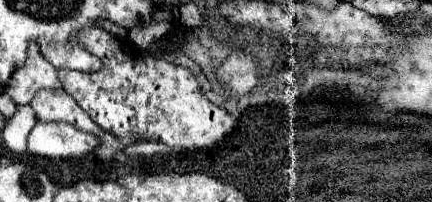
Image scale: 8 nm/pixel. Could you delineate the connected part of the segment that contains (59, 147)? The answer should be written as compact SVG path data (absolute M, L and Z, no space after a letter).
M37 121L27 141L27 151L31 155L43 153L43 157L49 159L89 155L95 147L99 147L99 139L95 135L79 131L69 123L51 121Z

